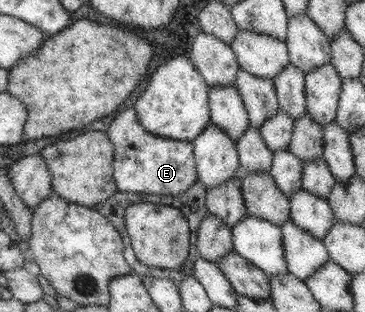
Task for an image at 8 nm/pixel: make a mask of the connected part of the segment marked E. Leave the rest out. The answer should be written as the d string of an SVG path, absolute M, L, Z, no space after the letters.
M132 107L116 115L108 127L108 138L114 147L113 179L119 191L176 196L198 181L193 144L146 131Z

